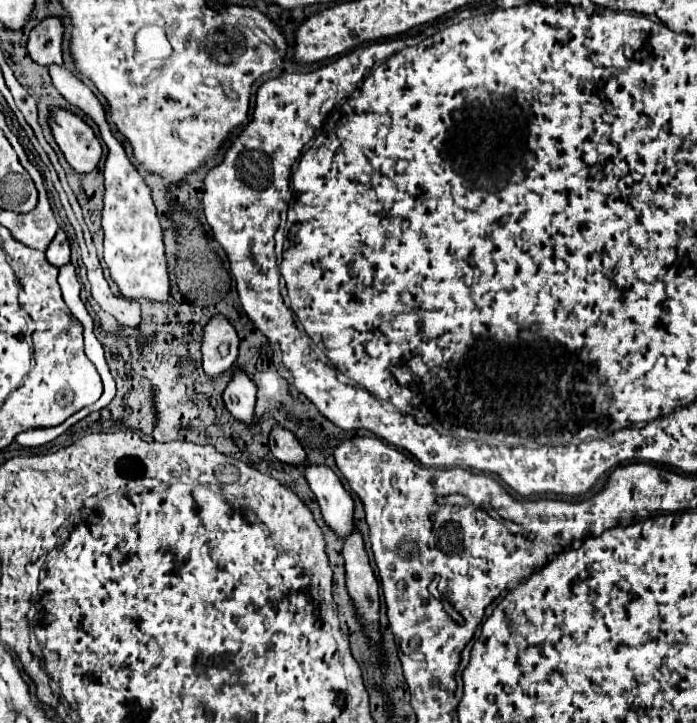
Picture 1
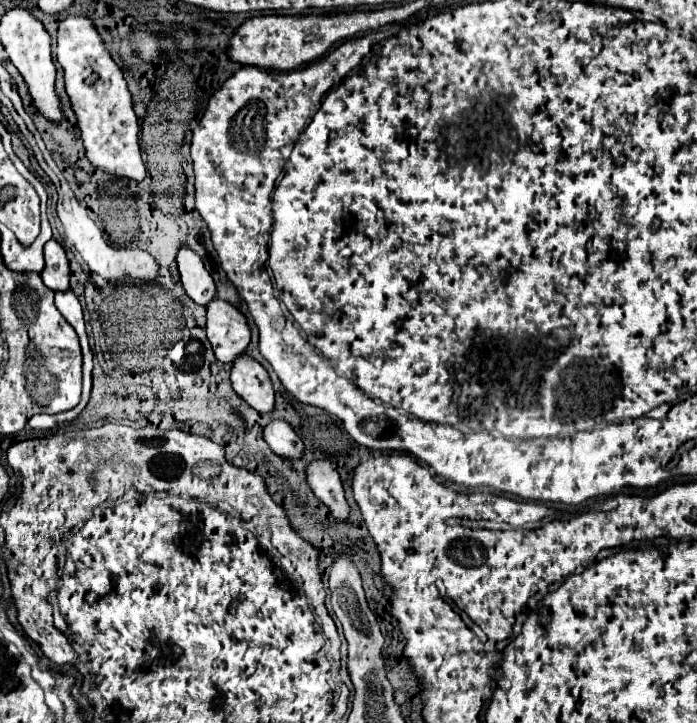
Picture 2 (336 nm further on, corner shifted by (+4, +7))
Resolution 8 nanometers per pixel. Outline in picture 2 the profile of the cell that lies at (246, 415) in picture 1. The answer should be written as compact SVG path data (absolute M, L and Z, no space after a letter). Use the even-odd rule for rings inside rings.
M218 298L212 300L206 310L206 332L214 354L220 362L232 364L236 356L244 354L250 344L250 328L246 318L232 304Z

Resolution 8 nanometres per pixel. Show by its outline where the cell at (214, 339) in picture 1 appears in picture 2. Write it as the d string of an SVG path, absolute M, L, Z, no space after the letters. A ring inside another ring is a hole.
M188 248L178 252L178 272L186 294L200 306L216 298L216 286L210 272L204 268L200 256Z

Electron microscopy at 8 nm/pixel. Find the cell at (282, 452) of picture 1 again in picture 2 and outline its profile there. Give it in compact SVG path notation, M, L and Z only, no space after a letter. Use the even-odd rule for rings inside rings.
M246 354L238 356L232 364L232 388L244 398L254 410L270 414L274 410L274 388L268 372Z

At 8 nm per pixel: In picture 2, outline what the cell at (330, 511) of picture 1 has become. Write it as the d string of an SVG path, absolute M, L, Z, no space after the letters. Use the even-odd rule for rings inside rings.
M274 420L264 428L264 440L274 454L286 460L300 460L304 454L304 444L292 426L284 420Z

